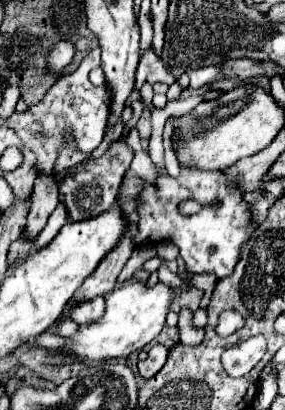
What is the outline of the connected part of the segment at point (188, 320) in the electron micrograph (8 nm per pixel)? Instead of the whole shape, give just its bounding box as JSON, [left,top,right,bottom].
[178,309,204,345]

